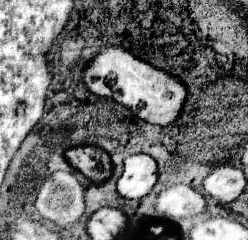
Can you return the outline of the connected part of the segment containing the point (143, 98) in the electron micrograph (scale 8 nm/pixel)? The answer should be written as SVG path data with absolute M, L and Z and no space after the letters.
M114 45L102 47L86 63L82 71L82 81L90 93L98 97L114 99L116 103L128 107L136 117L156 125L170 125L172 121L176 121L182 103L186 99L186 87L178 79L166 75L164 71L152 67L146 61L136 59L122 47L114 47Z

